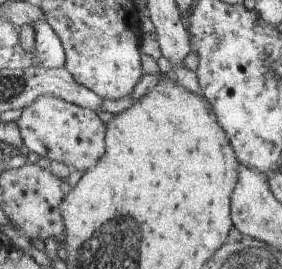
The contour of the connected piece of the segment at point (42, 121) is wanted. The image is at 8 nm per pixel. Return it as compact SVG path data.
M54 95L39 96L22 109L16 124L21 130L23 144L40 156L67 164L72 170L85 170L94 166L104 154L105 123L95 110L70 104Z

